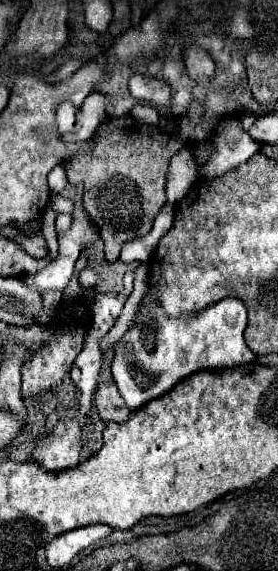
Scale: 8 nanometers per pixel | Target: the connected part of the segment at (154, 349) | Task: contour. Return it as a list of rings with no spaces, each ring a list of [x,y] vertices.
[[[226,297],[188,317],[168,317],[158,307],[148,307],[148,311],[144,307],[114,347],[116,357],[112,363],[112,375],[126,405],[136,411],[144,403],[170,391],[194,371],[252,363],[256,355],[244,341],[244,327],[246,307],[234,297]]]

